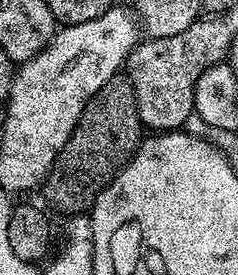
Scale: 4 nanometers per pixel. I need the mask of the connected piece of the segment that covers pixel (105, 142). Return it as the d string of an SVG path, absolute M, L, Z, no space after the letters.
M115 77L87 101L71 137L67 141L64 151L58 155L53 163L48 177L43 184L45 199L57 211L62 211L62 216L80 215L88 212L92 208L93 202L97 200L97 194L102 191L107 184L116 177L118 171L132 159L137 148L141 146L143 138L143 124L139 117L139 109L135 101L133 87L129 84L128 78Z

